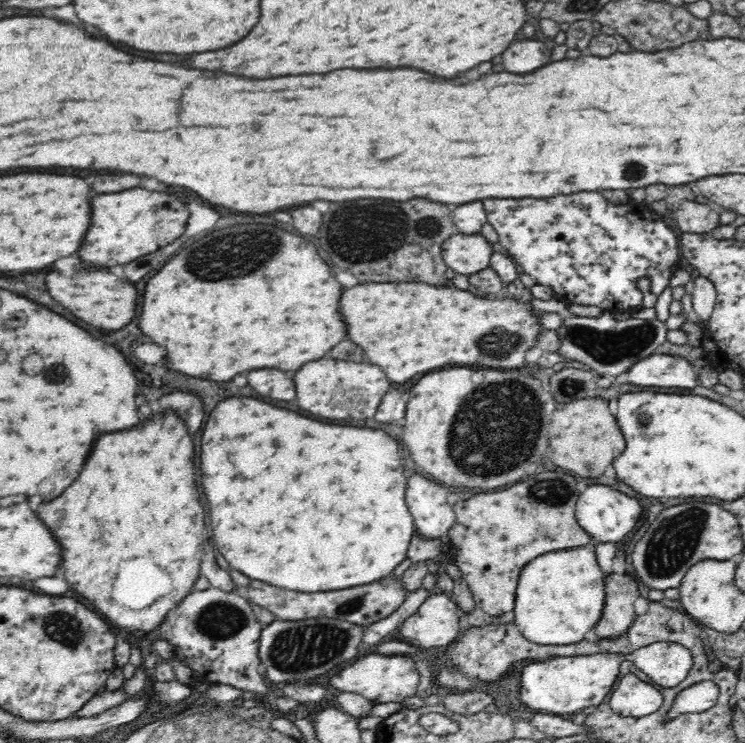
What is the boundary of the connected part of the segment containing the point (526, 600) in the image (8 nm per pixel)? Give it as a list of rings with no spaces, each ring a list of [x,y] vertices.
[[[595,541],[586,546],[547,552],[524,566],[519,576],[514,618],[524,638],[536,644],[567,645],[592,634],[605,603],[605,572],[598,564]]]

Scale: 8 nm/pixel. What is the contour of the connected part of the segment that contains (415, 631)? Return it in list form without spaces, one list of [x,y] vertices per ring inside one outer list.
[[[450,593],[429,595],[415,614],[399,625],[401,636],[412,640],[417,646],[443,648],[456,640],[460,630],[460,610]]]

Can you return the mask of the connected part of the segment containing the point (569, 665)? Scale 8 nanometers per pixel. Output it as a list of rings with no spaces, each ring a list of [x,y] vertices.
[[[592,654],[592,656],[560,656],[550,657],[548,660],[536,661],[524,667],[520,675],[520,699],[521,702],[530,706],[537,712],[552,715],[577,714],[588,706],[597,706],[602,702],[606,694],[612,690],[620,674],[620,665],[627,660],[627,656],[619,654]]]

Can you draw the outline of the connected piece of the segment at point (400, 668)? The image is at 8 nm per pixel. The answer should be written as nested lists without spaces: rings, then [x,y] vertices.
[[[368,654],[357,658],[352,664],[330,676],[330,685],[340,692],[352,692],[360,694],[374,704],[386,704],[386,702],[404,702],[407,698],[416,695],[420,676],[416,671],[412,658],[397,654],[396,656],[378,656]]]

